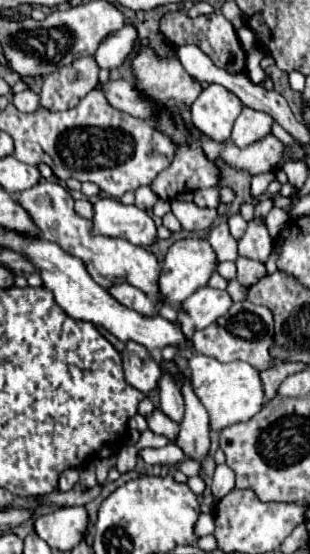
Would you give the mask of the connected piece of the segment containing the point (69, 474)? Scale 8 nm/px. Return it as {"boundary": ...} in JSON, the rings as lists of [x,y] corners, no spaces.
{"boundary":[[[64,469],[60,473],[60,489],[62,491],[72,489],[76,483],[78,483],[78,471],[76,469]]]}

